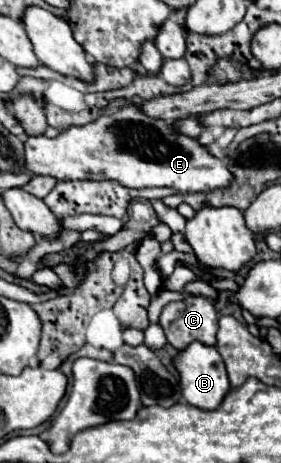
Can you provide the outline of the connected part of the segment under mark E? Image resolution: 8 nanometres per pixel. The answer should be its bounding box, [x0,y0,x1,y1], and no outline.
[26,101,232,193]

